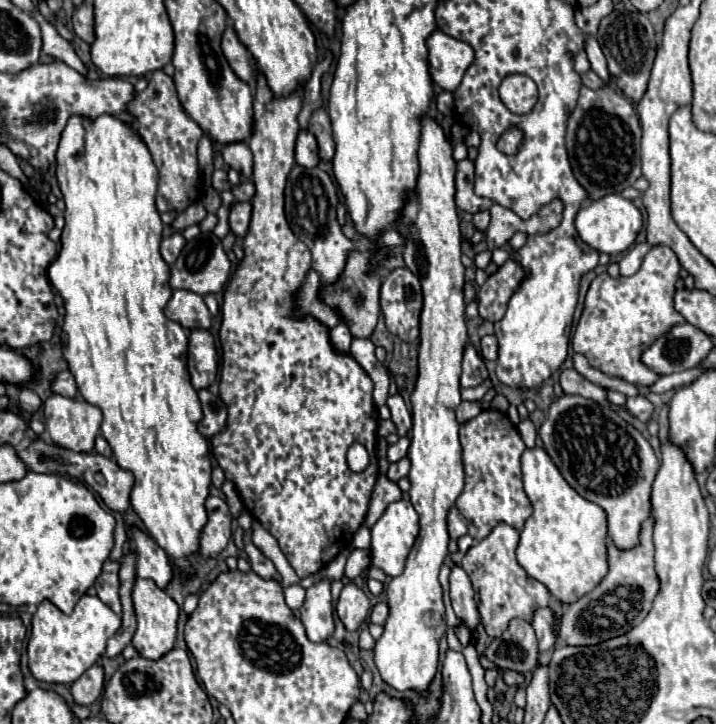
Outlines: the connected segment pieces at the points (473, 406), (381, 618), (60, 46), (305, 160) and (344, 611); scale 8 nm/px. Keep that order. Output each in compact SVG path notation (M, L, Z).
M462 401L460 407L456 409L456 419L462 425L462 423L474 419L480 411L482 411L482 401Z
M378 603L378 605L374 605L374 609L370 613L370 623L384 625L386 617L388 617L388 605L386 603Z
M34 13L34 17L36 17L36 21L40 23L40 29L42 29L42 51L46 55L58 59L58 61L64 61L66 65L70 65L72 69L76 69L78 73L84 75L86 73L84 63L80 61L80 57L76 55L72 45L58 35L56 27L52 23L48 23L42 13Z
M300 131L296 141L296 163L302 167L316 167L320 163L316 137L310 131Z
M346 581L340 591L340 599L336 603L336 613L348 631L354 631L360 627L360 623L368 617L370 607L372 605L366 593L360 587L356 587L354 581Z

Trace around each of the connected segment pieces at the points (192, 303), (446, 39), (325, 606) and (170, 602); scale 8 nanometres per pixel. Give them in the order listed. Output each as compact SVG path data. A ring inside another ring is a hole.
M174 291L166 309L166 317L180 323L186 329L208 329L210 327L210 311L204 299L192 291Z
M440 29L430 35L426 45L434 83L444 91L456 91L466 69L474 61L474 49L468 43L442 33Z
M320 579L306 589L304 605L300 607L300 619L306 627L306 635L314 643L322 643L334 633L334 611L330 599L330 581Z
M136 579L134 589L132 589L132 599L134 599L134 609L136 609L136 619L138 619L138 629L134 633L132 645L142 657L156 661L158 657L166 655L176 643L178 605L172 597L168 597L162 589L158 589L156 583L150 579Z

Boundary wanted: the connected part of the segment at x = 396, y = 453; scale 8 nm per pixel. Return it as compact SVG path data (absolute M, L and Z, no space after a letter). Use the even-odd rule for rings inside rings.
M402 437L398 443L388 446L387 449L387 460L390 463L399 461L401 458L406 456L406 451L408 451L408 437Z

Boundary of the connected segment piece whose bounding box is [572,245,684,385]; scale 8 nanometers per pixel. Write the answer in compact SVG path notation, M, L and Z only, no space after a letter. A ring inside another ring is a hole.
M656 245L648 251L642 267L632 277L610 277L600 273L586 293L584 311L572 337L572 349L582 353L594 369L610 377L618 377L638 385L658 381L658 373L642 365L640 357L658 337L666 335L674 325L682 325L682 315L674 309L674 285L680 273L680 263L672 249Z

